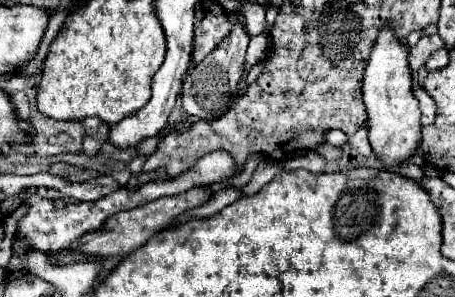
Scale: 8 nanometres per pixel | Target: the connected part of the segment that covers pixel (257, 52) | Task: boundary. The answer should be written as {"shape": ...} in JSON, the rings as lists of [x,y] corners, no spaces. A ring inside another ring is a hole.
{"shape":[[[257,35],[257,37],[251,37],[251,43],[249,43],[249,49],[247,49],[247,63],[249,65],[255,65],[259,61],[265,59],[269,51],[269,35]]]}

